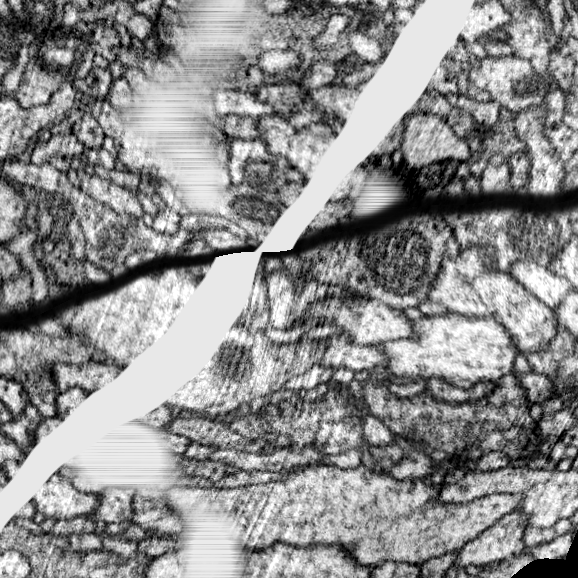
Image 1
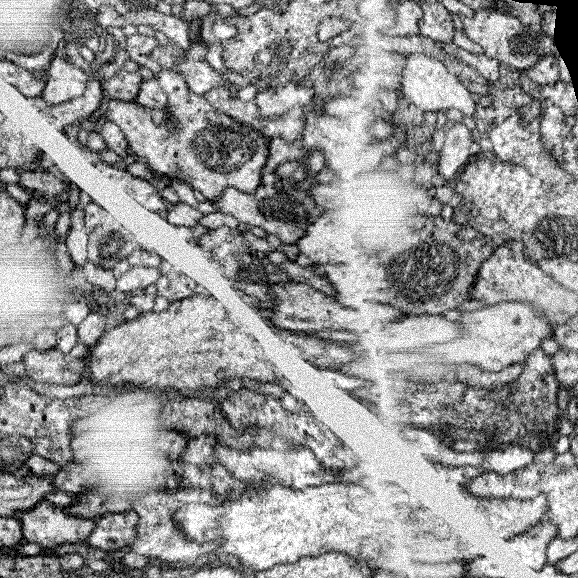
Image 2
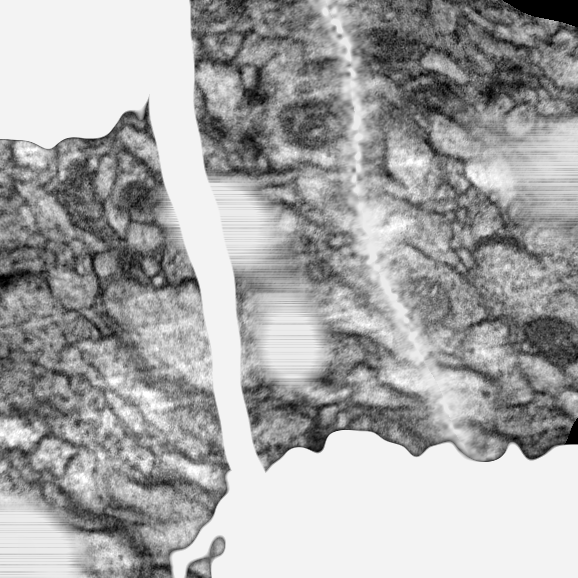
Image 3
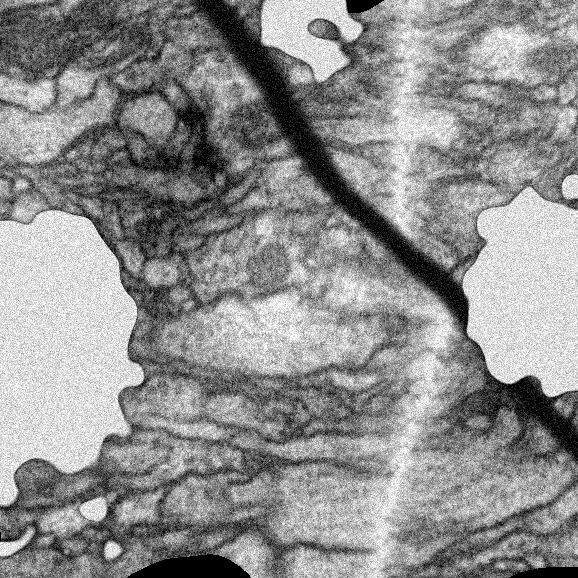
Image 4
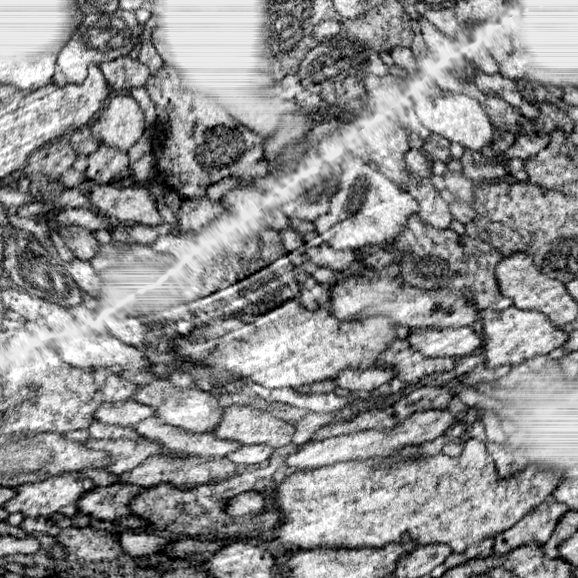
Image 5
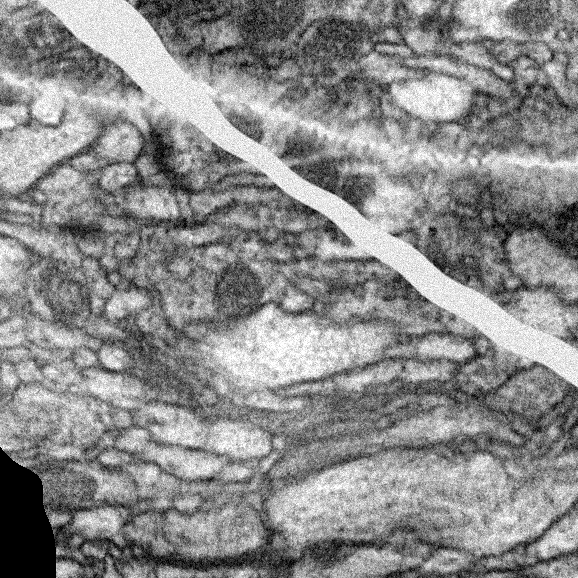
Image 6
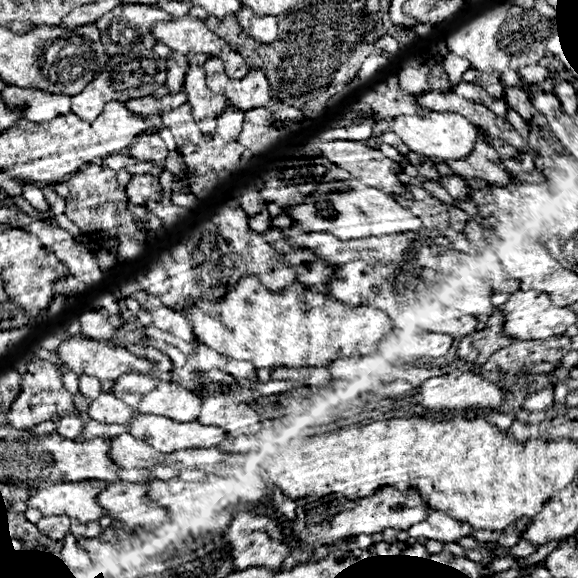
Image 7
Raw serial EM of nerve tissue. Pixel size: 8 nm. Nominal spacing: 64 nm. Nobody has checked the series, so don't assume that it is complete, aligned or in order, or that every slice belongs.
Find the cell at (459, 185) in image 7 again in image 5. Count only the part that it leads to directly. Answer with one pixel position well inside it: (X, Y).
(463, 187)

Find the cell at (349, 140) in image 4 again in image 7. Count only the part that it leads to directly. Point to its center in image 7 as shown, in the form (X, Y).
(388, 105)

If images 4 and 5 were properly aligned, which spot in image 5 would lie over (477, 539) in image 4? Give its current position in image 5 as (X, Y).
(449, 563)

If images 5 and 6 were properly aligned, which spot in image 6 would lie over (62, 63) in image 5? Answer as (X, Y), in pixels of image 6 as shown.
(34, 112)

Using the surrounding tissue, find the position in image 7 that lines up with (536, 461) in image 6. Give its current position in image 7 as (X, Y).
(526, 430)

